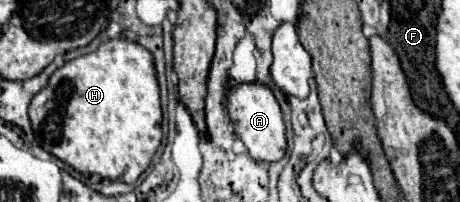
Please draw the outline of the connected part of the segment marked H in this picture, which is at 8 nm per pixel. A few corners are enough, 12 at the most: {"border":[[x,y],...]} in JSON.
{"border":[[119,38],[33,96],[37,144],[137,182],[161,144],[151,52]]}

